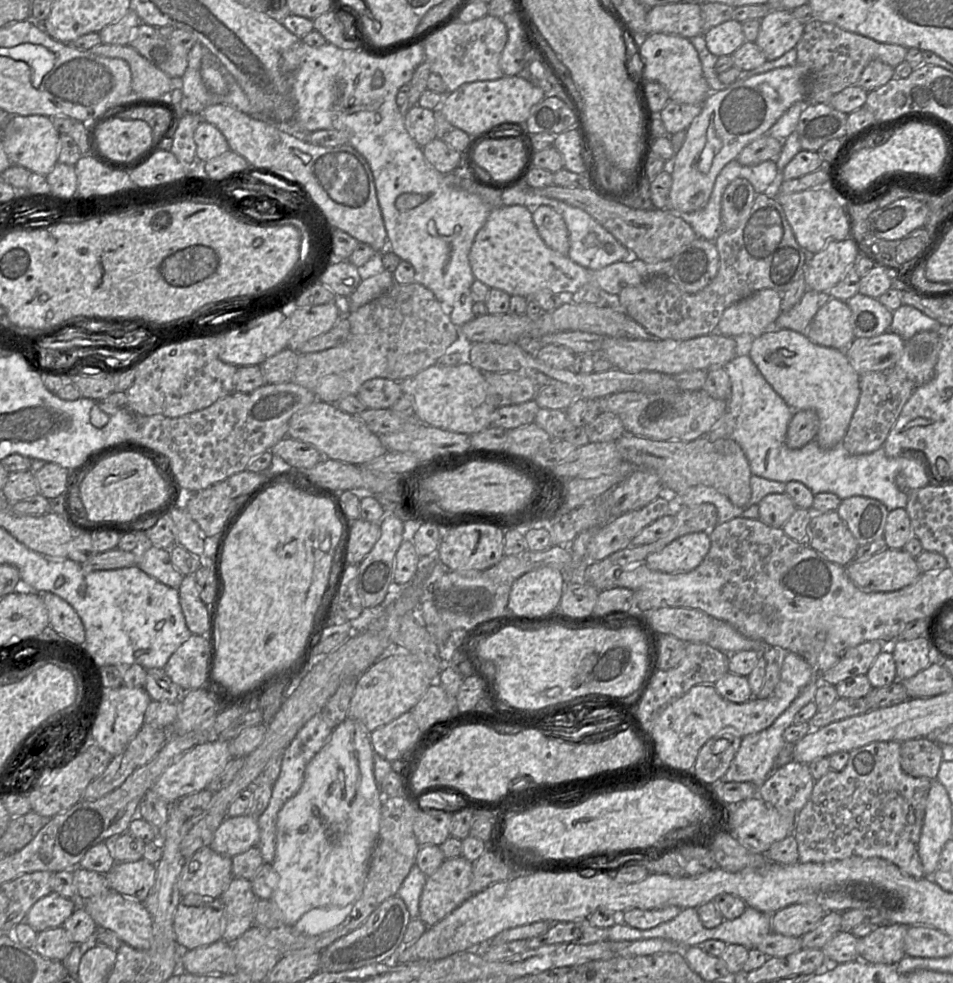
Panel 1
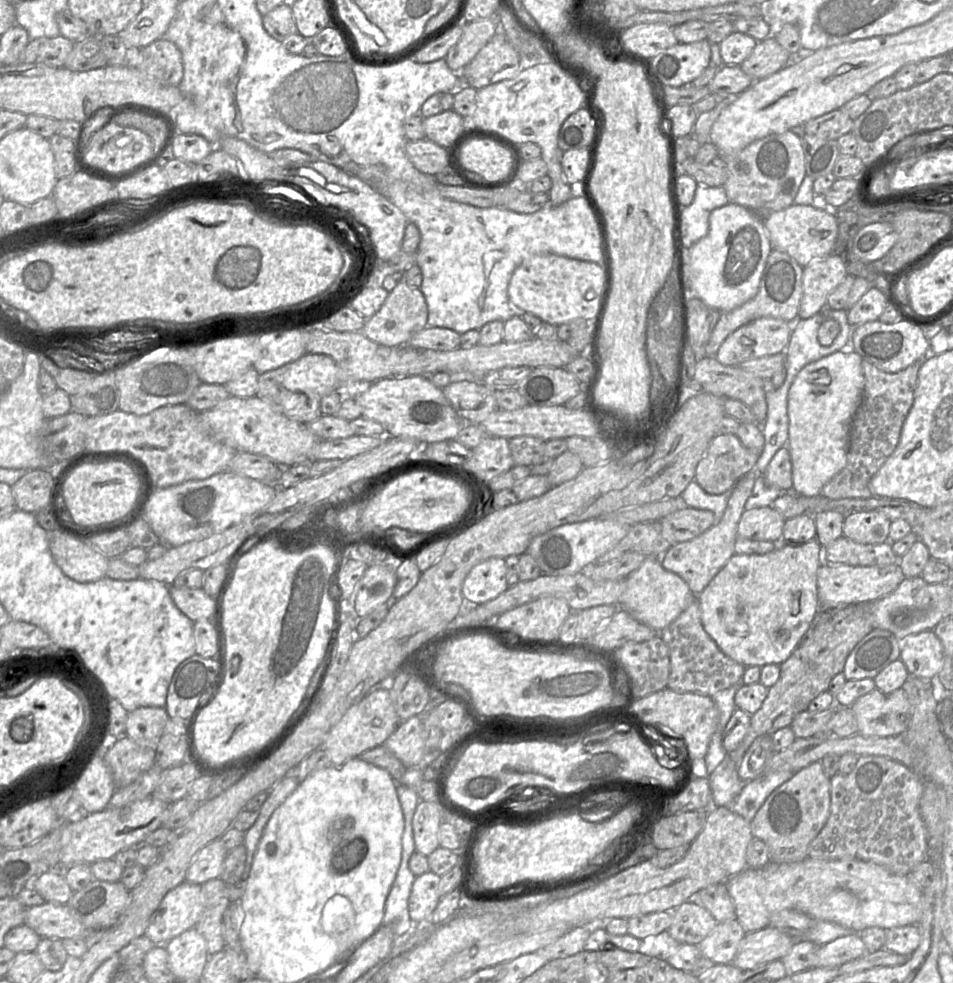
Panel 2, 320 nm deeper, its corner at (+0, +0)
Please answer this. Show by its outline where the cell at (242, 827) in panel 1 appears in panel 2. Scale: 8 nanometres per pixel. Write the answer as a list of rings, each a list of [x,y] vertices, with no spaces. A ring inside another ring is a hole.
[[[220,839],[204,846],[195,856],[186,872],[186,881],[203,885],[211,879],[220,878],[228,851]]]

